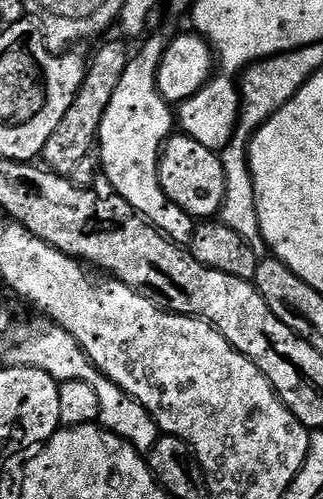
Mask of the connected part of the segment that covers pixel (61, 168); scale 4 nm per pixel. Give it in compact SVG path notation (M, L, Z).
M121 39L118 40L108 41L94 57L89 57L86 77L80 86L78 97L74 99L72 106L68 106L68 114L60 118L60 126L52 130L52 138L48 138L42 151L41 163L49 171L69 177L76 170L77 164L95 151L100 122L104 122L104 110L108 110L108 102L112 102L112 94L116 94L116 86L120 86L120 78L124 78L128 63L127 45Z

